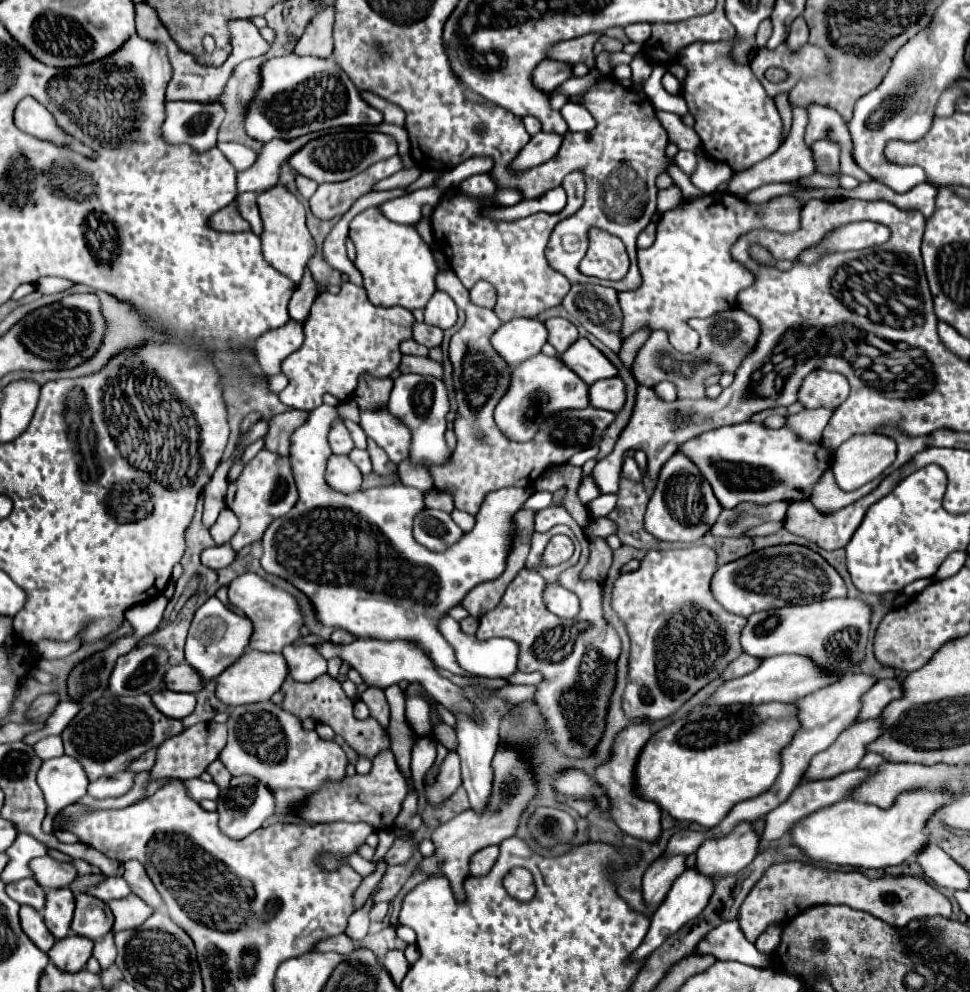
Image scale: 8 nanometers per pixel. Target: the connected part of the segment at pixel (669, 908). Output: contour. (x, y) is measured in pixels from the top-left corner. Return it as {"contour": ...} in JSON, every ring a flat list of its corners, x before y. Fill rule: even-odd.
{"contour":[[695,868,691,870,685,870,681,874,681,878,675,880,675,884,671,886,667,898,661,902,661,906,655,910,655,914,651,916,651,926,649,926,649,932,645,936,645,940,641,942,641,946,629,956,629,960,633,962,639,962,639,960,645,960,653,950,657,950,673,932,677,932,683,924,687,924,689,920,693,920,695,916,701,914,701,910,707,906,707,900,709,896,713,894,713,882,711,878,707,876,701,876]]}

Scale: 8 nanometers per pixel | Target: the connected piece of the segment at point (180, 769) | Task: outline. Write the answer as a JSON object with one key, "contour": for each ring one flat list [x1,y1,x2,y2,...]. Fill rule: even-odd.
{"contour":[[199,722,187,730,183,730,181,734,165,740,159,748,157,748,157,762,153,766,153,780,157,778,179,778,179,780,187,780,187,778,197,778,205,772,205,768,221,754,221,750,227,744,227,726,225,724,217,724,217,722]]}

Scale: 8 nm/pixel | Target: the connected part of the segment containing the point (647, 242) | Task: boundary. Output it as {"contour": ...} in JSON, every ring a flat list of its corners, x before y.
{"contour":[[649,224,637,238,637,248,649,248,655,240,655,224]]}

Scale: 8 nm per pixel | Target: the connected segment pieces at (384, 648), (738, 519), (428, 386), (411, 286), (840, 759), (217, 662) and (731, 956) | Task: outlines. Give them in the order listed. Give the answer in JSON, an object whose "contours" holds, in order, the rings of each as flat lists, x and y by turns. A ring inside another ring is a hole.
{"contours":[[[359,638,359,640,353,640,351,644,337,646,333,642,323,640,323,642,317,642,315,648,327,660,333,658,333,656,337,656,337,658,345,660,349,666,353,666,361,674,365,686,373,686,373,688,383,688,385,690,387,686,399,684,401,680,407,680,407,682,415,682,417,680,451,714,459,714,459,712,467,714,469,712,473,716,473,712,477,712,477,708,461,694,463,688,457,686,457,684,453,684,451,680,443,678,437,672,437,668,433,666,433,662,427,658,427,654,417,644,413,644,413,642,403,642,403,640,399,640,399,642,383,642,383,640,361,640]],[[779,500,773,504,745,502,735,508,727,508,721,512,711,534,713,536,743,536,749,528,755,528,769,520,785,518,787,506,789,506,787,500]],[[401,374,393,384,393,392,389,398,389,412,401,416,405,424,413,428,413,442,409,450,413,462,425,460,425,464,431,466,431,464,443,464,451,456,443,438,445,416,449,412,449,398,445,384,439,378,423,376,423,374]],[[367,208,349,224,349,238,357,250,355,268,361,272,367,296,375,306,403,306,415,310,427,304,435,292,437,264,431,248,413,226,395,224,377,208]],[[879,718,851,724,847,730,841,732,841,736,827,750,811,758,811,764,803,772,803,778,825,780,855,770,859,760,865,756,865,746,873,742,879,734,881,734]],[[211,596,197,612,189,628,187,644,185,644,185,662,199,672,199,676,209,682,219,676,225,668,229,668,247,648,249,636,253,632,253,624,245,618,229,610,217,596]],[[737,918,715,926,709,932,709,936,699,940,699,944,695,946,695,952,711,954,717,960,735,960,735,962,755,966,755,968,769,966,769,958,765,954,757,952,755,944,747,942]]]}

